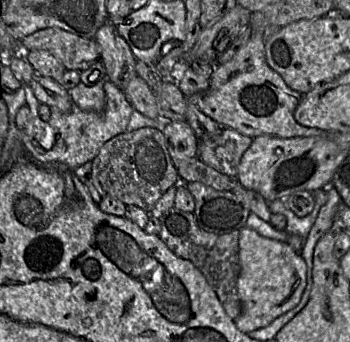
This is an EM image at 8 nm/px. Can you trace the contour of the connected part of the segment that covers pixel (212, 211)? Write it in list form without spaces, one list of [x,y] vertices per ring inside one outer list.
[[[199,182],[180,184],[184,184],[194,198],[195,206],[192,213],[201,229],[224,234],[245,228],[252,212],[238,196]]]

